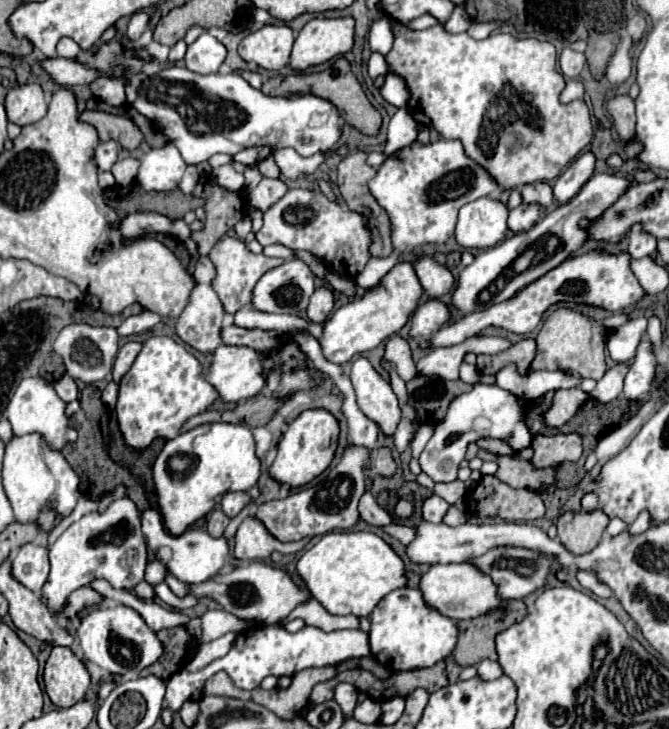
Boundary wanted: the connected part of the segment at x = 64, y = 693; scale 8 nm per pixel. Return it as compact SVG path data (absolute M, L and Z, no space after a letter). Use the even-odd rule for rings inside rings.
M52 645L44 667L44 687L56 707L70 707L84 699L90 687L90 673L70 647Z

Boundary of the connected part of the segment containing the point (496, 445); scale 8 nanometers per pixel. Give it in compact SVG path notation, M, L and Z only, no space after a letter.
M480 439L480 441L476 441L476 445L494 455L514 455L514 449L502 439Z

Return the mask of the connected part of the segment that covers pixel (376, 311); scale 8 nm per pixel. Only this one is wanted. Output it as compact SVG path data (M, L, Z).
M410 263L396 265L394 269L390 269L386 273L386 277L380 281L380 285L368 289L362 299L342 305L336 313L332 313L322 323L322 337L318 339L318 343L322 347L322 355L330 363L346 365L358 353L378 347L386 337L390 337L402 329L402 325L414 313L418 301L422 301L422 295L424 295L424 289L422 289L412 265Z

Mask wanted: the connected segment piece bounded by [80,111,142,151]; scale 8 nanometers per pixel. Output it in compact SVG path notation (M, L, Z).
M84 111L80 115L80 121L94 125L96 131L98 131L100 141L114 139L128 151L136 149L142 143L140 129L128 117L110 115L110 113L102 113L102 111Z

